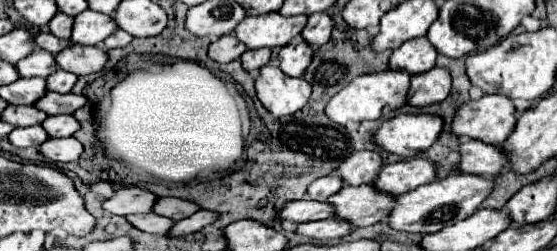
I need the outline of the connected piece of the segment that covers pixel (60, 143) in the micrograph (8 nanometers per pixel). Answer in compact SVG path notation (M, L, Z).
M49 138L39 148L51 162L77 162L83 154L83 144L77 138Z

